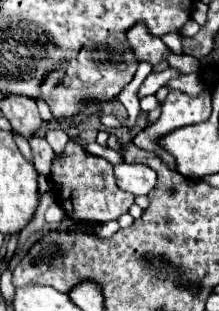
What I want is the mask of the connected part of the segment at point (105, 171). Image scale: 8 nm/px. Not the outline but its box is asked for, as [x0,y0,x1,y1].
[50,141,134,223]

